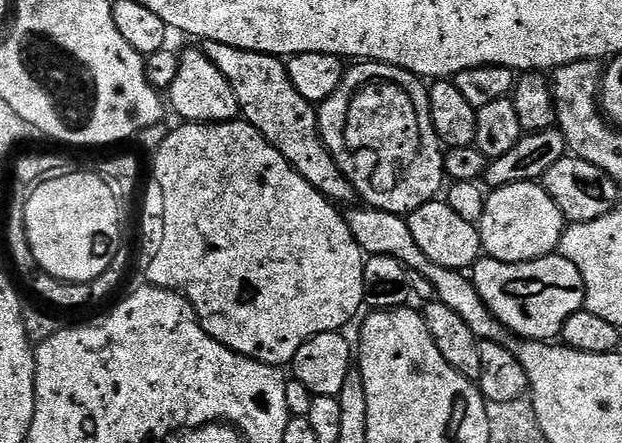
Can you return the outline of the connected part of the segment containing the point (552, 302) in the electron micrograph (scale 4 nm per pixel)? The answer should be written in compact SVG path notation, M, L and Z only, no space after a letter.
M561 255L516 265L480 259L473 266L473 280L492 315L514 336L529 341L550 342L558 338L569 315L578 313L587 303L581 271Z

